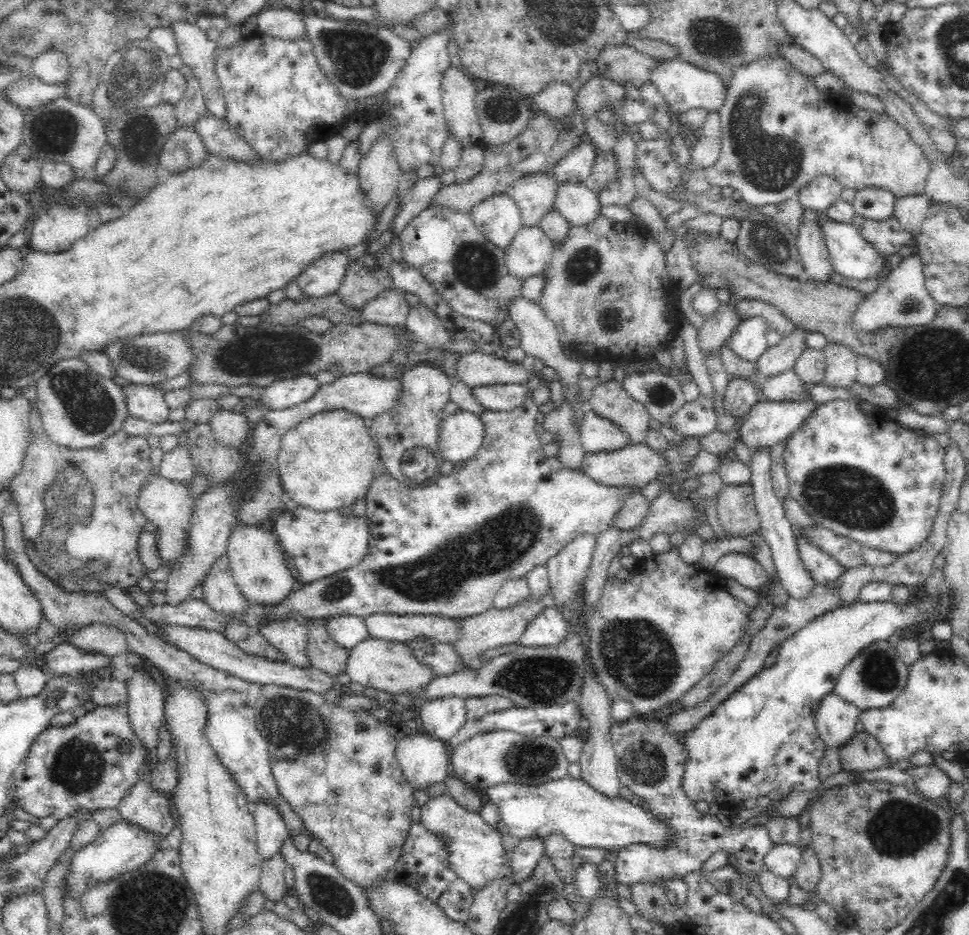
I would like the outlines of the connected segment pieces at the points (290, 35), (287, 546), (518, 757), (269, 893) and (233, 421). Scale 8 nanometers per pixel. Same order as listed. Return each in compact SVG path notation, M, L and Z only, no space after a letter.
M268 5L255 16L258 32L284 40L298 40L305 36L301 14L281 5Z
M304 506L285 509L274 518L273 531L290 564L298 570L298 580L304 584L358 564L368 554L369 524L366 516L342 515L336 510L316 512Z
M494 730L475 734L452 749L449 756L450 773L470 787L486 788L505 782L525 785L564 778L569 760L562 752L559 738L531 737L510 730Z
M281 852L262 864L258 889L264 893L268 900L282 900L286 896L286 884L289 880L284 876L286 863Z
M219 408L212 416L210 416L209 425L211 434L216 441L222 443L222 445L230 445L232 447L241 445L247 437L247 432L252 432L252 430L249 430L247 427L247 418L245 418L238 410L224 410Z

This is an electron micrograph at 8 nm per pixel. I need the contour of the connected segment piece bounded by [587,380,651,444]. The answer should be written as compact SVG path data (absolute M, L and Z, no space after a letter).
M600 382L587 393L587 400L596 414L622 427L628 433L630 443L643 442L651 418L645 406L632 399L620 382Z

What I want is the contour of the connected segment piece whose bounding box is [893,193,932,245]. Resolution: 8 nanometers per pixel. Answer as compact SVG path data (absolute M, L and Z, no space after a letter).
M924 193L896 197L893 216L898 220L901 228L906 230L906 233L915 237L915 245L918 244L918 234L920 234L922 223L931 204Z

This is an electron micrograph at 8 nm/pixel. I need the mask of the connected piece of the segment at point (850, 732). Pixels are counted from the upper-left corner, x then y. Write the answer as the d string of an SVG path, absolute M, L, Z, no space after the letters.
M830 690L822 698L815 717L820 740L828 748L842 748L858 732L861 710Z

